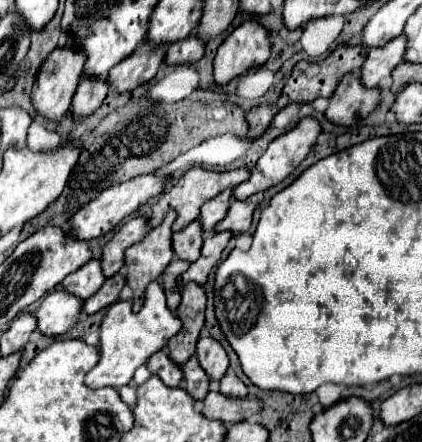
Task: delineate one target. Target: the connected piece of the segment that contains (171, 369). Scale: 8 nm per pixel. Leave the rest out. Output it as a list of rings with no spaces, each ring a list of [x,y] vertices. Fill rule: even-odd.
[[[165,351],[151,355],[151,359],[147,361],[147,369],[151,371],[151,375],[157,375],[167,387],[179,387],[181,383],[181,367],[173,363],[165,355]]]

